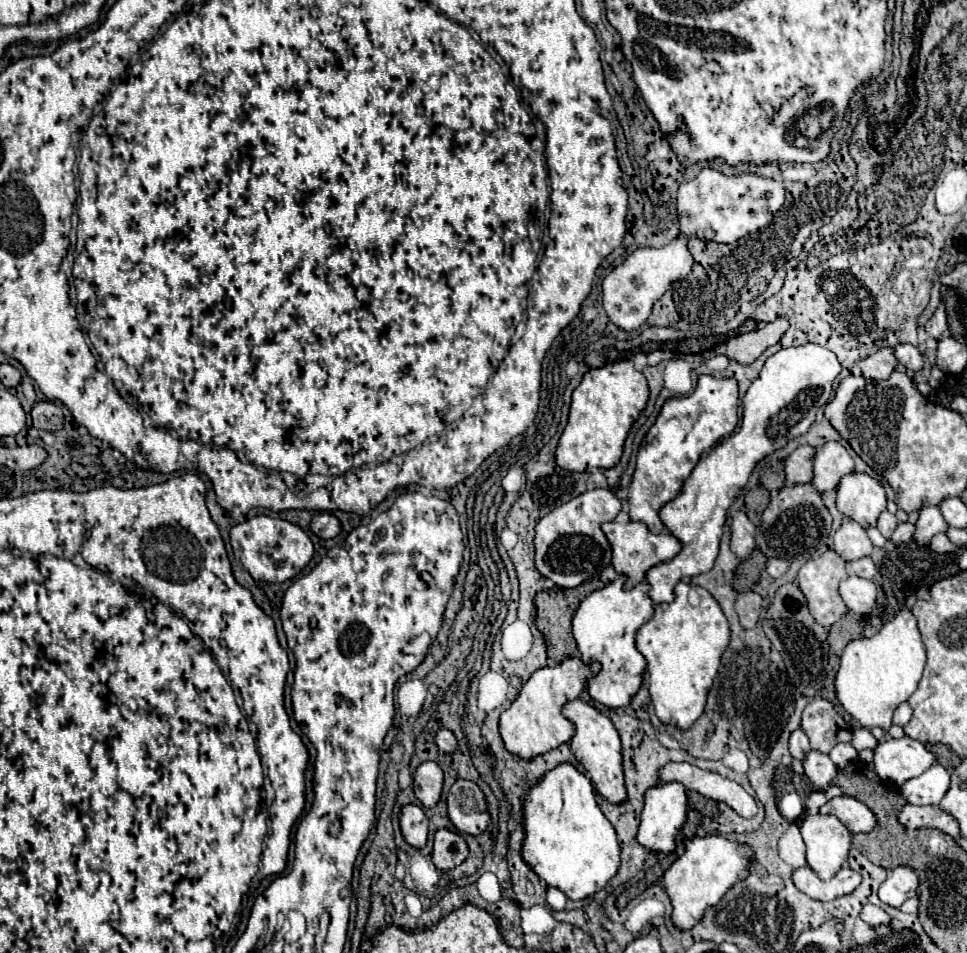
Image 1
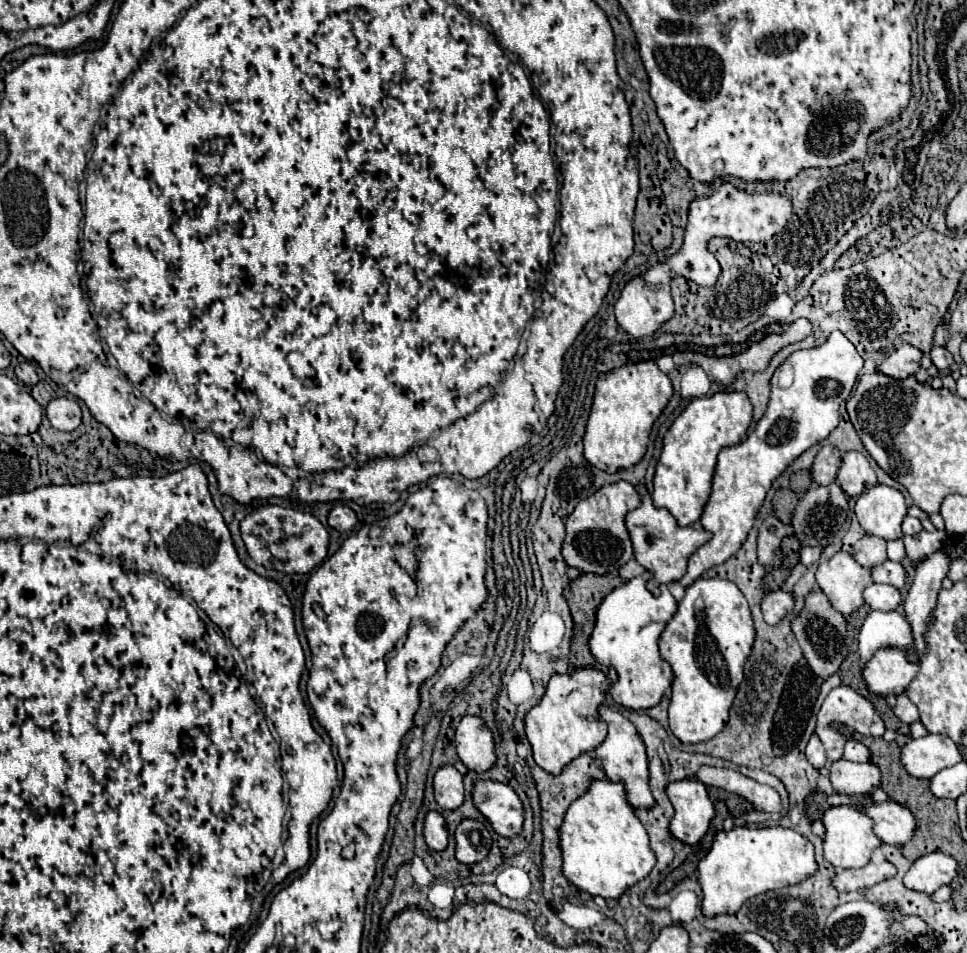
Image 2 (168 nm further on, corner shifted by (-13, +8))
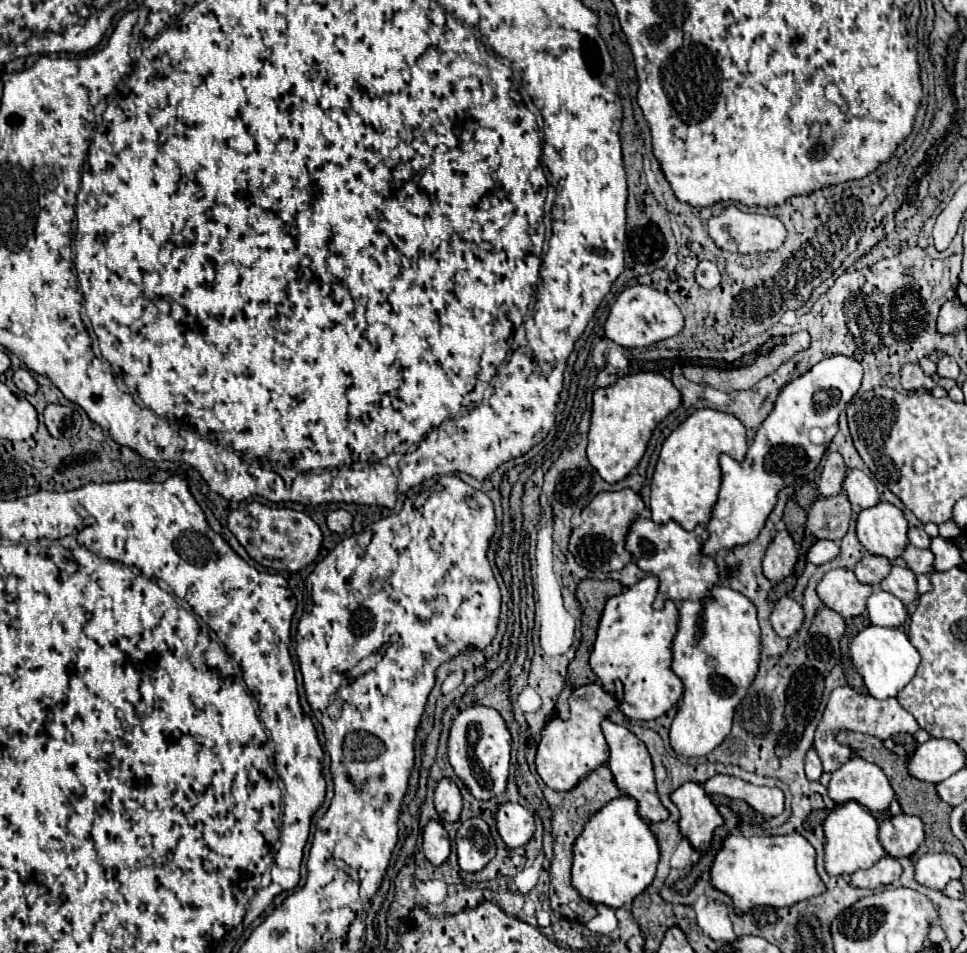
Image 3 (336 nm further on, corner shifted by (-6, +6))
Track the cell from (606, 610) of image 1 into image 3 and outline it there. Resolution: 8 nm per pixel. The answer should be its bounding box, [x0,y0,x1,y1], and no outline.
[590,574,682,720]

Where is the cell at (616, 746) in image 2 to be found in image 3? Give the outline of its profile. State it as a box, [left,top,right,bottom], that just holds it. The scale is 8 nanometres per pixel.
[602,718,668,822]

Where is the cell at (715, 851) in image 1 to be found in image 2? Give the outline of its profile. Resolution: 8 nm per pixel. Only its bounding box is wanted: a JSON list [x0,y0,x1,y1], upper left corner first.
[699,828,817,914]

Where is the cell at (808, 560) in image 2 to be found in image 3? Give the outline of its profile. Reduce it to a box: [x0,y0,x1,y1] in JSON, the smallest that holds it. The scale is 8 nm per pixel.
[806,540,838,564]

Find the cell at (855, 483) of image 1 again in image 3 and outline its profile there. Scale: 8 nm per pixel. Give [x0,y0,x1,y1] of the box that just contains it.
[856,500,908,560]

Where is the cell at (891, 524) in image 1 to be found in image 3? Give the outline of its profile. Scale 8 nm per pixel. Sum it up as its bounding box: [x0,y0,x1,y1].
[908,528,930,548]

